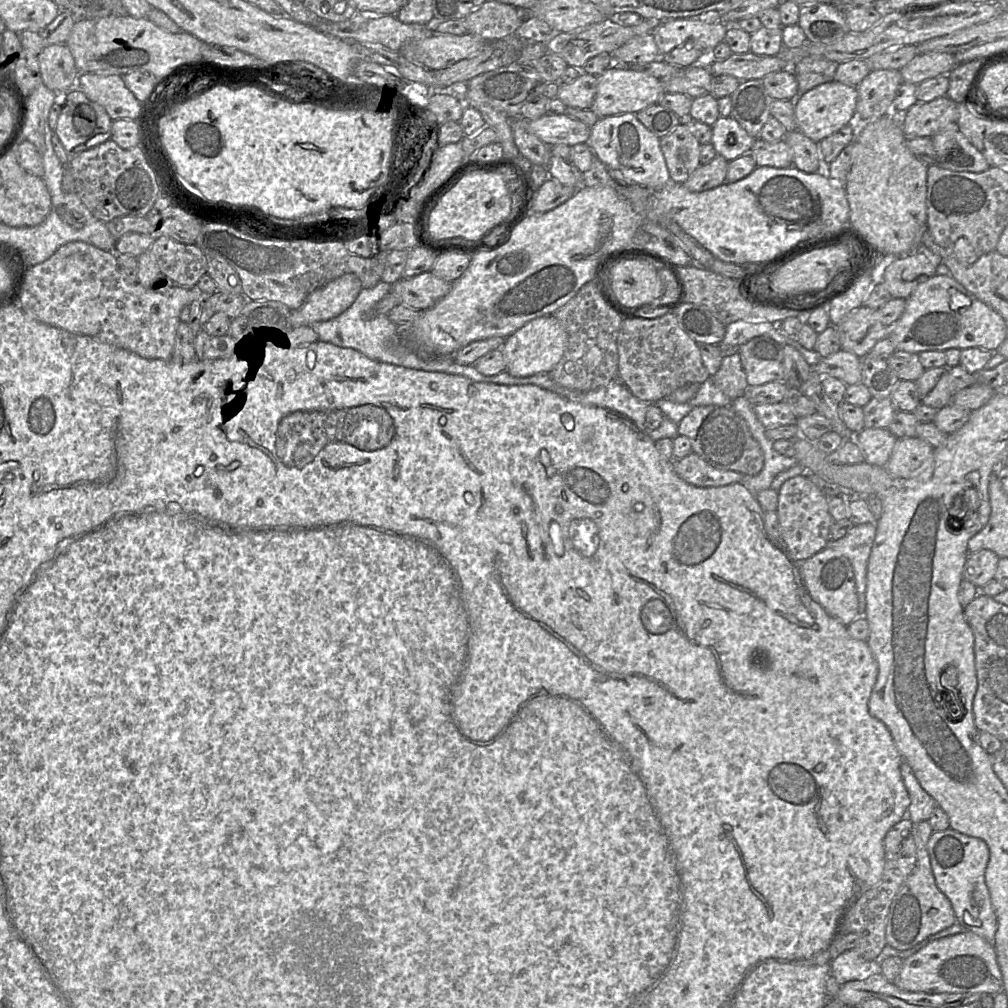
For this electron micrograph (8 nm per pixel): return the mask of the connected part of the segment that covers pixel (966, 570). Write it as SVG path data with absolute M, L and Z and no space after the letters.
M981 549L969 553L963 568L963 579L971 582L978 589L994 579L999 557L991 550Z

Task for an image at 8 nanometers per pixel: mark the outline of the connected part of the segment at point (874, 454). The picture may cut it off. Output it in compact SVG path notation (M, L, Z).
M864 428L854 434L854 439L863 452L864 462L885 467L898 438L887 428Z

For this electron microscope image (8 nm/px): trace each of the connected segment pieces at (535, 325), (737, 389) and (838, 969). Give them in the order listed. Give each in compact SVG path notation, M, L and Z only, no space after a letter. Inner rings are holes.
M553 315L535 318L505 339L500 348L506 363L504 371L518 378L547 374L562 358L567 342L565 329Z
M740 354L723 357L719 370L711 376L711 379L716 387L732 401L744 396L748 383Z
M851 949L831 960L830 973L841 986L850 981L866 979L873 973L882 972L878 971L875 961L867 961L857 950Z

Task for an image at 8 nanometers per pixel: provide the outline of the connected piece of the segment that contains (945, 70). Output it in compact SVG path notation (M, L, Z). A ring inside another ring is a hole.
M945 52L919 53L899 71L903 82L918 85L926 79L948 74L956 65L954 54Z

